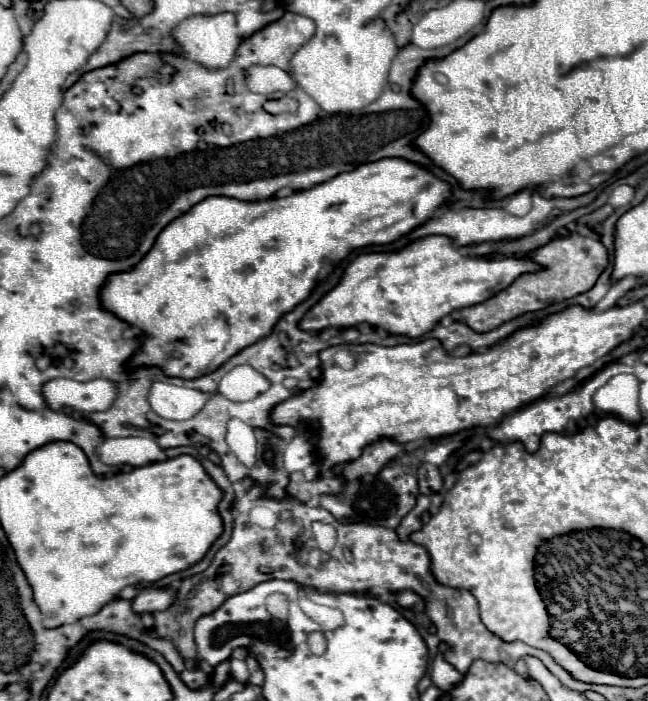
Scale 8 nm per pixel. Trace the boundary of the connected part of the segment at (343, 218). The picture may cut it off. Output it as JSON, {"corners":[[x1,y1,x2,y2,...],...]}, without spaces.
{"corners":[[377,160,289,198,243,202,211,196,173,220,133,270,109,276,101,290,101,304,127,324,139,326,145,334,139,352,131,358,131,366,161,366,167,376,199,378,217,370,245,346,265,338,279,316,307,300,313,288,353,250,387,246,441,214,451,200,451,192,453,188,447,182,419,164]]}

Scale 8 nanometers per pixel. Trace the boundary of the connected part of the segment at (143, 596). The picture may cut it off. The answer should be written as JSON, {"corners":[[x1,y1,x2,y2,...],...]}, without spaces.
{"corners":[[143,588,133,600,133,610,137,614,165,610,175,602,175,596,177,592,171,588]]}

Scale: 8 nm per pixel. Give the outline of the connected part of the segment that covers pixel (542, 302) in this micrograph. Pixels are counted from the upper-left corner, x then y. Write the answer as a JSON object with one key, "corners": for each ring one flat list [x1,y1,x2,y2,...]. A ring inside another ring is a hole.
{"corners":[[577,232,569,234,569,238,551,240,547,246,539,248,529,258,539,262,543,266,543,270,539,270,535,274,523,274,507,290,501,290,497,296,485,300,483,304,475,304,475,306,461,310,465,324,471,330,475,330,477,334,489,332,489,330,501,326,503,322,519,318,527,312,537,312,537,310,547,308,553,302,563,302,567,298,583,294,595,286,597,278,609,264,609,254,607,254,605,246,593,238,583,238]]}

